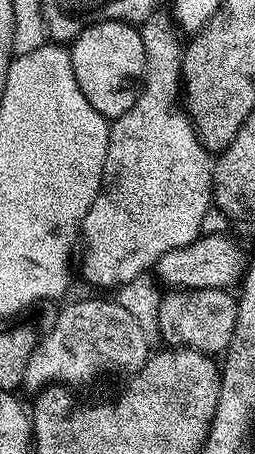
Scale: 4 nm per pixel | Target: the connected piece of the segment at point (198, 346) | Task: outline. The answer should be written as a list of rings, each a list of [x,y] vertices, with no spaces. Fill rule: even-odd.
[[[193,289],[168,291],[159,302],[159,330],[164,345],[198,350],[204,354],[222,353],[231,341],[231,327],[237,322],[237,300],[226,291]]]

